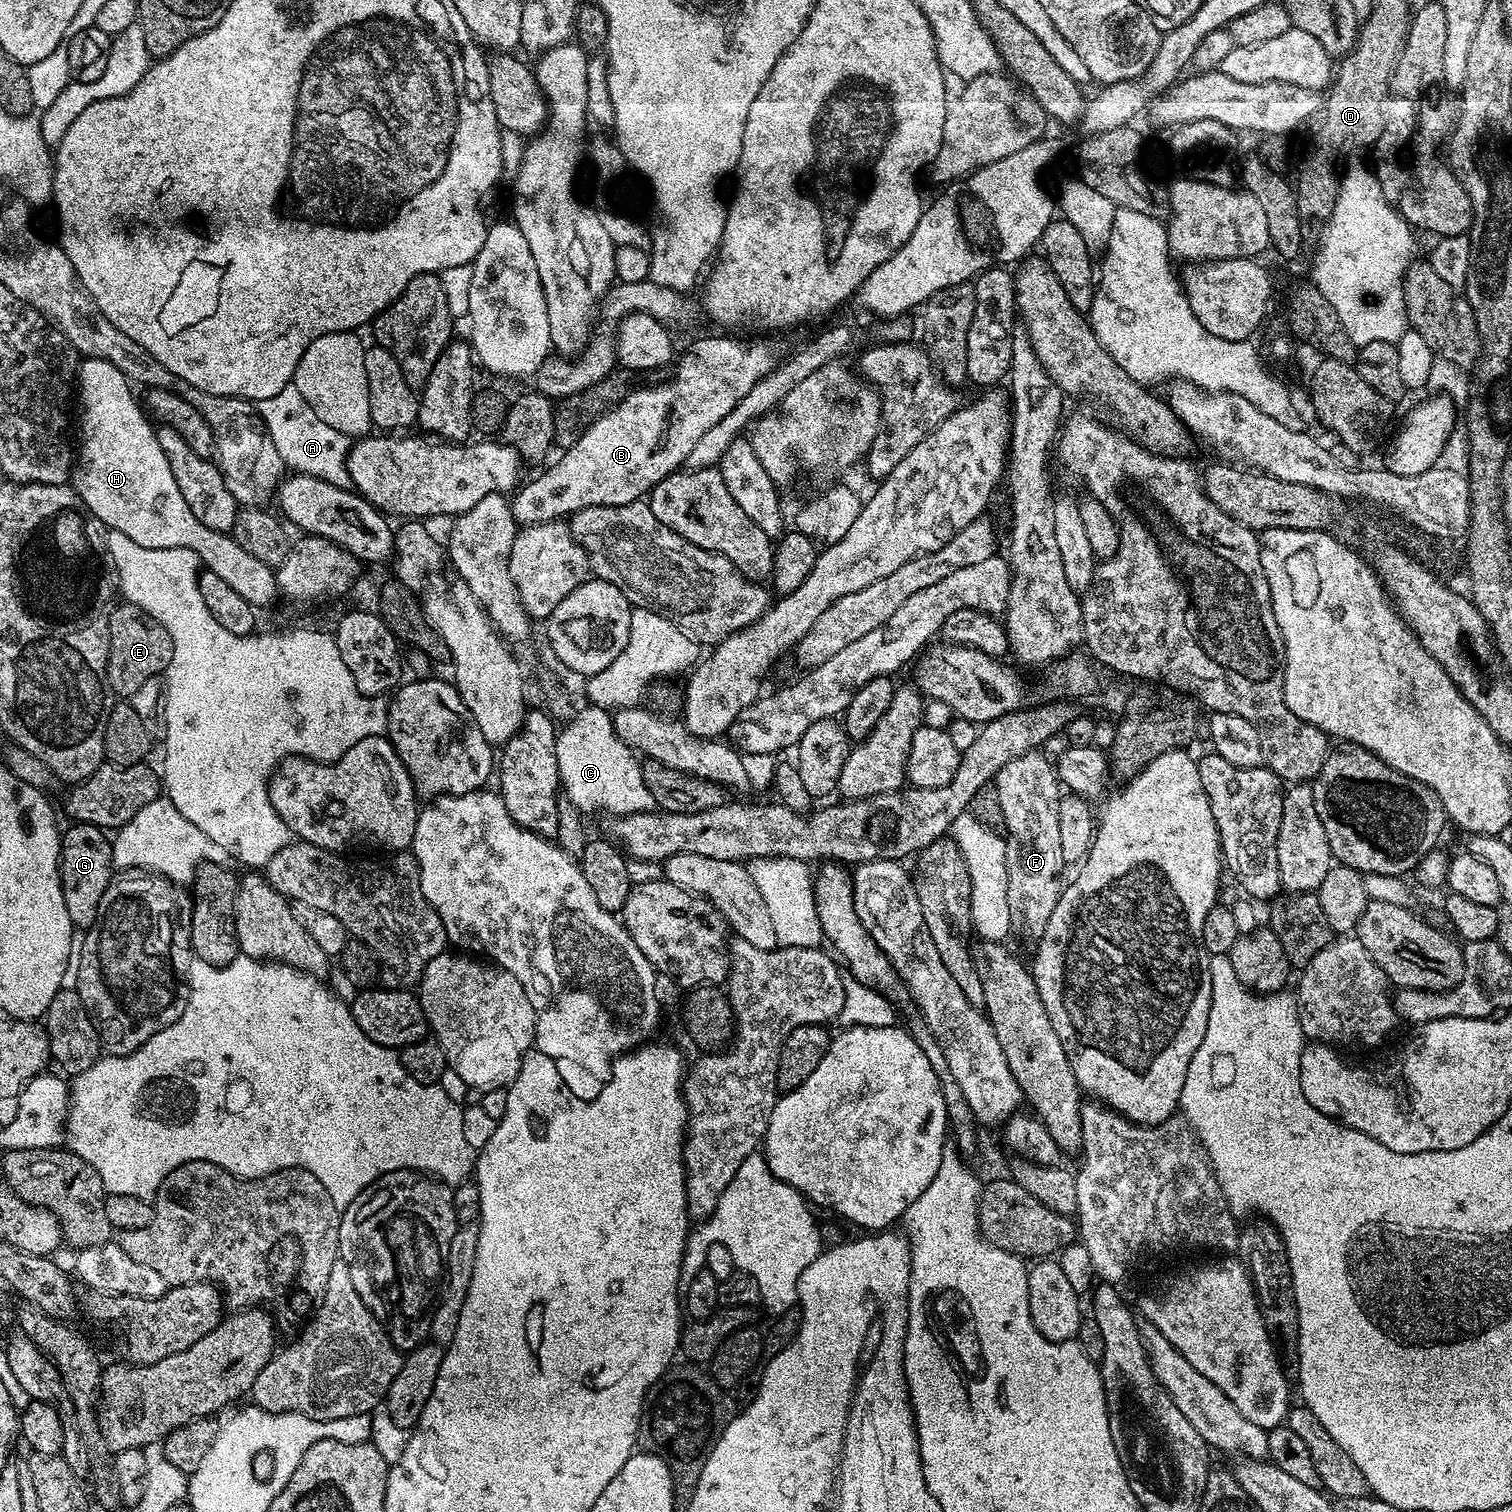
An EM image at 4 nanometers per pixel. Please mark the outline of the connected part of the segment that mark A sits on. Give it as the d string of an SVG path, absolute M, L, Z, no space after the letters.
M295 383L287 384L270 399L257 401L256 412L278 449L287 469L299 475L322 478L339 488L349 489L352 479L348 470L348 452L351 437L323 422L310 407L310 402L299 393Z

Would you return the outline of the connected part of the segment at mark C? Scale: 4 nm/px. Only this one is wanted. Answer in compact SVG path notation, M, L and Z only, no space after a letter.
M591 704L584 706L556 735L555 754L563 793L584 812L600 808L617 816L653 811L655 800L642 778L641 761L613 730L611 711Z

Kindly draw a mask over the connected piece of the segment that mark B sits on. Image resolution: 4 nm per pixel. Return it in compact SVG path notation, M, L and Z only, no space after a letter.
M704 336L694 341L678 364L679 360L673 380L656 384L653 388L637 388L615 408L598 417L578 442L567 445L561 451L564 453L556 461L553 459L541 476L534 477L528 485L525 483L510 500L517 525L545 524L557 518L571 517L573 512L590 506L622 506L647 497L662 478L685 467L687 455L706 430L726 418L726 414L750 393L756 382L778 368L774 345L764 340L757 344L742 344L728 336Z

